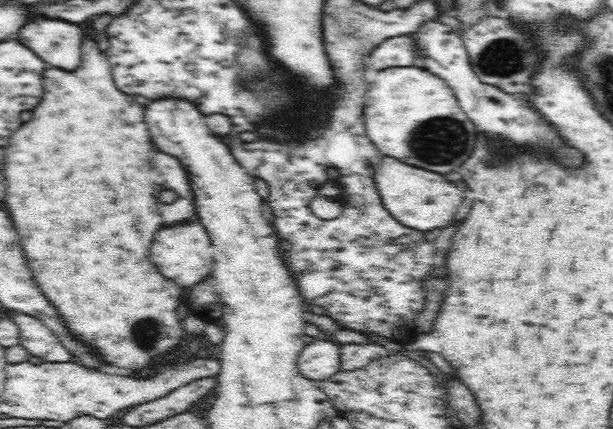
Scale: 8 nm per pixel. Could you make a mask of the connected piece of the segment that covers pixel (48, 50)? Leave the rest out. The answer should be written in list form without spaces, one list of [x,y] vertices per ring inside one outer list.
[[[36,18],[20,30],[20,42],[46,60],[48,68],[72,72],[80,66],[82,28],[78,24]]]

